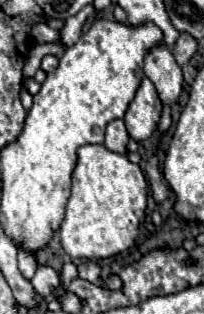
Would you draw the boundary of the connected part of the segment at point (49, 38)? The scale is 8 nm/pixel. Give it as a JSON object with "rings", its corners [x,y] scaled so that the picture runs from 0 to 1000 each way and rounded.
{"rings":[[[191,70],[191,76],[172,76],[172,83],[152,89],[142,115],[162,121],[172,140],[221,140],[221,134],[260,134],[260,127],[279,127],[289,102],[279,102],[279,96],[250,96],[230,76]]]}

